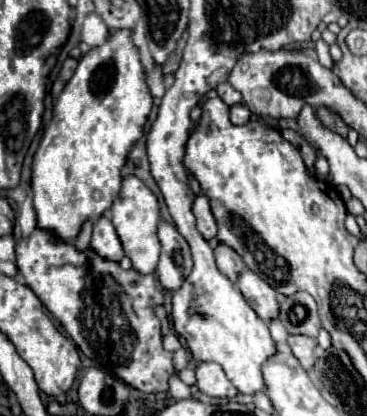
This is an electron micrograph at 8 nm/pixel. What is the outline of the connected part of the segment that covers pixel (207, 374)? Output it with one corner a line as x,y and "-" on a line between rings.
199,363
197,367
197,387
209,397
229,397
233,399
239,391
227,379
225,371
217,363

